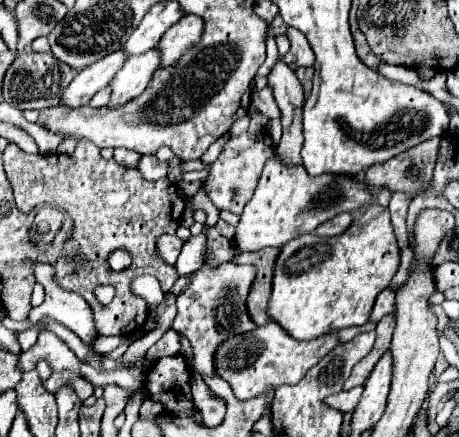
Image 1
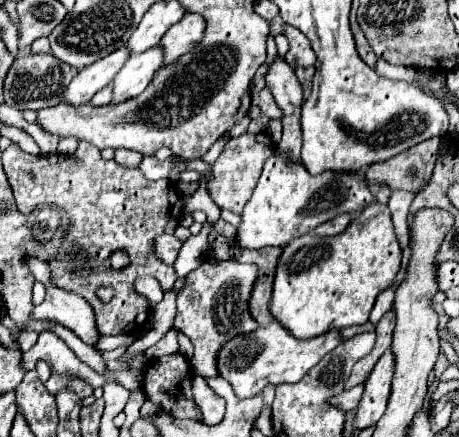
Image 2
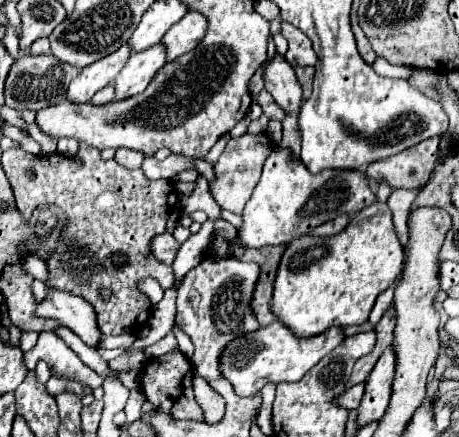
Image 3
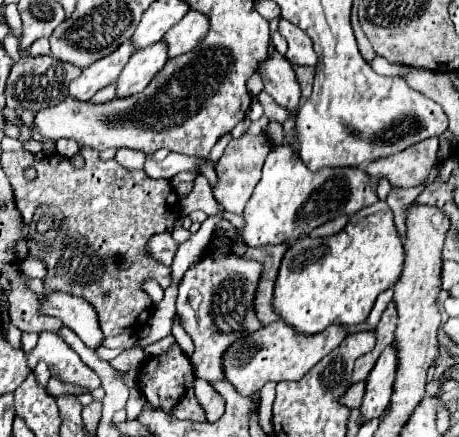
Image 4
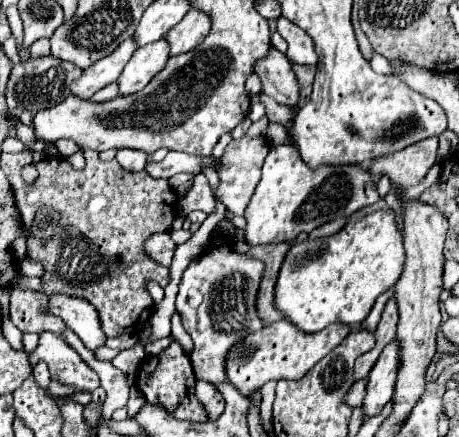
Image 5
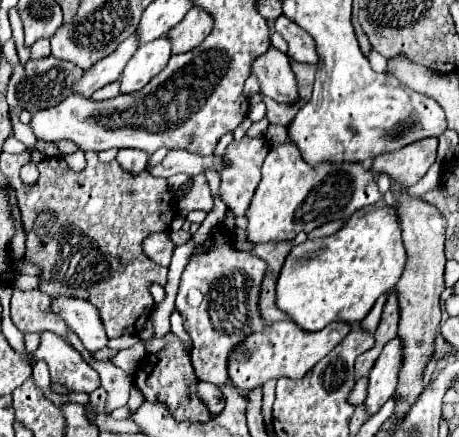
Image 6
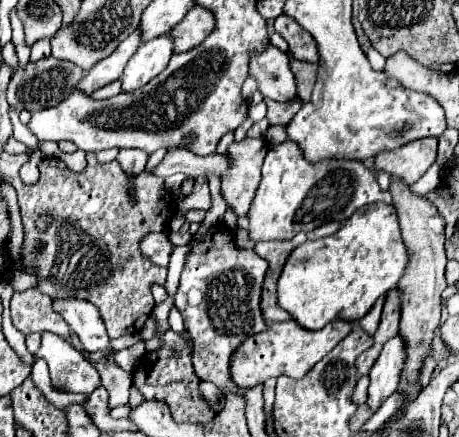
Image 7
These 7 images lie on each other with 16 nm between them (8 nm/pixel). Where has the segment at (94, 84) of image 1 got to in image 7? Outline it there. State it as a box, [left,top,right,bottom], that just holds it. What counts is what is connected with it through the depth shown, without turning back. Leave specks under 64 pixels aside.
[76,28,142,94]

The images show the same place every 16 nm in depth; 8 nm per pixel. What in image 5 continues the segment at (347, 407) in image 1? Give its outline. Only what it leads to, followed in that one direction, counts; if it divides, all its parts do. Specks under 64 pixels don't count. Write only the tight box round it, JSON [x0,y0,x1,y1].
[346,378,366,406]

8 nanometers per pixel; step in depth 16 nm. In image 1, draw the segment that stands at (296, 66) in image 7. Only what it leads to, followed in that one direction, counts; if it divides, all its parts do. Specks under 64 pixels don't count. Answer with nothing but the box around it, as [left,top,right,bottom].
[296,68,314,98]

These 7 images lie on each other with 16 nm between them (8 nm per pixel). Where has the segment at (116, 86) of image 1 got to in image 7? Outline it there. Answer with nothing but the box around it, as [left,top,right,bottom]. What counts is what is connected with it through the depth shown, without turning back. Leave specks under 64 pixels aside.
[122,34,174,92]

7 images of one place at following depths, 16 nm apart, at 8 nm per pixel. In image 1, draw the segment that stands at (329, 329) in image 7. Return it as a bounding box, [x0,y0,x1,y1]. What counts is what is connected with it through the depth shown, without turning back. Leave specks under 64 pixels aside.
[216,322,338,400]

